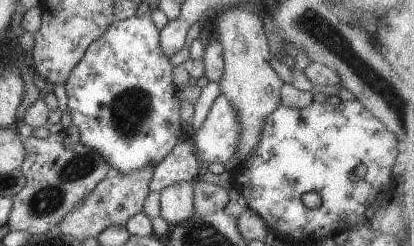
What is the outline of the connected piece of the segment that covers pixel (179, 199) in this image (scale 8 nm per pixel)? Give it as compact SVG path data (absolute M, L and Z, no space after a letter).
M181 182L160 191L160 216L171 227L189 219L194 211L194 186L192 182Z

